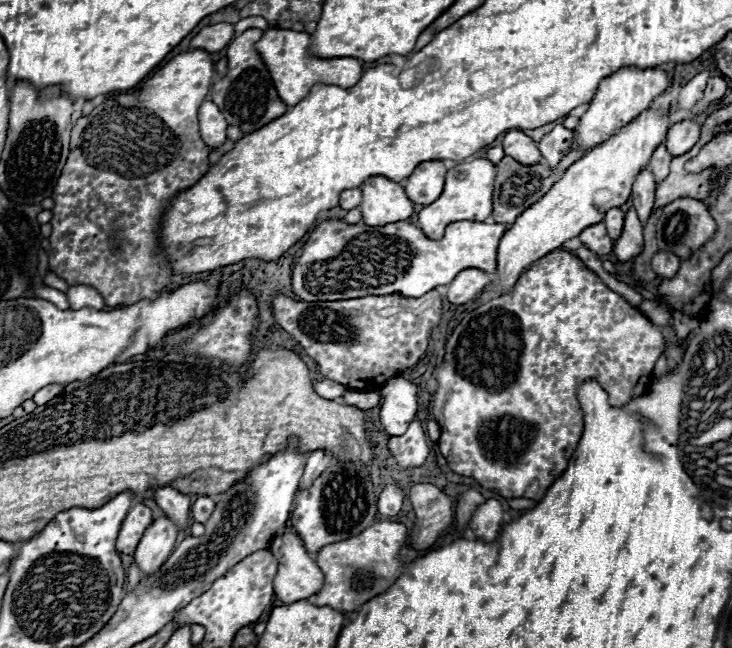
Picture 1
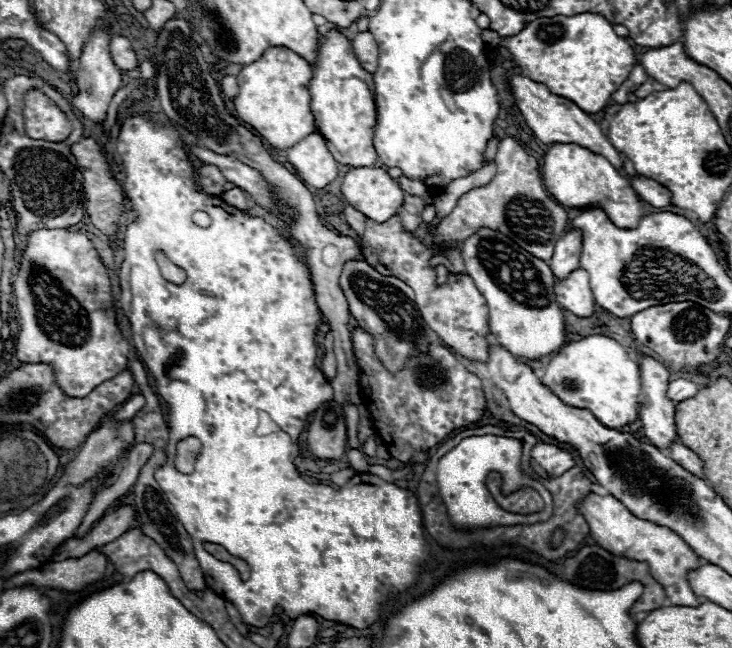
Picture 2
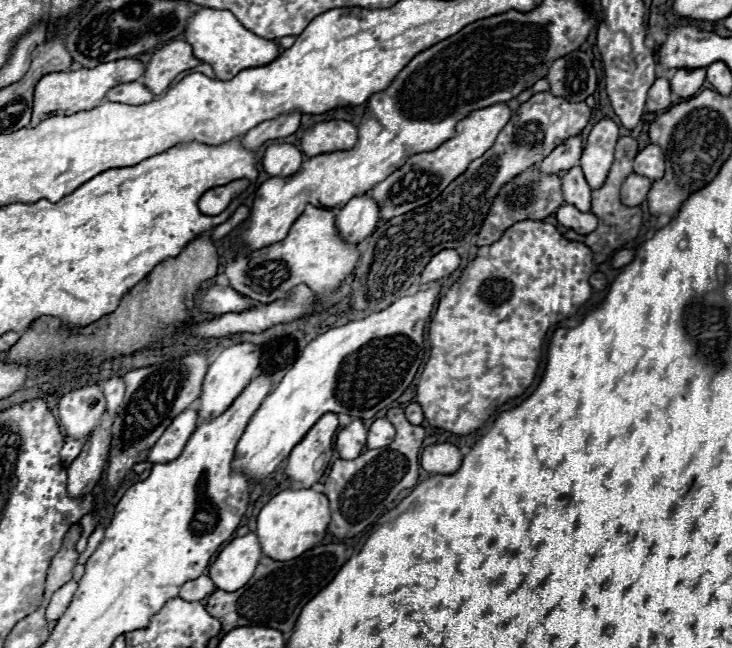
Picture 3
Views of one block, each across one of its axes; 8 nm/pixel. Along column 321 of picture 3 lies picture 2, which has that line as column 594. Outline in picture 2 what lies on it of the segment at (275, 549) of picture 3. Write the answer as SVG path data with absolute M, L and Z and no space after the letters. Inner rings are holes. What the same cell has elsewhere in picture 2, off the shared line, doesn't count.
M590 492L588 496L584 496L580 504L576 504L576 508L584 516L584 520L588 520L590 536L596 544L600 544L600 548L608 548L608 552L616 552L616 556L628 556L630 560L644 560L648 568L652 568L652 578L664 586L664 592L672 602L672 606L700 604L696 594L688 586L686 572L690 568L698 568L700 564L706 564L706 560L700 560L678 534L674 534L664 526L634 516L614 496L600 496Z

